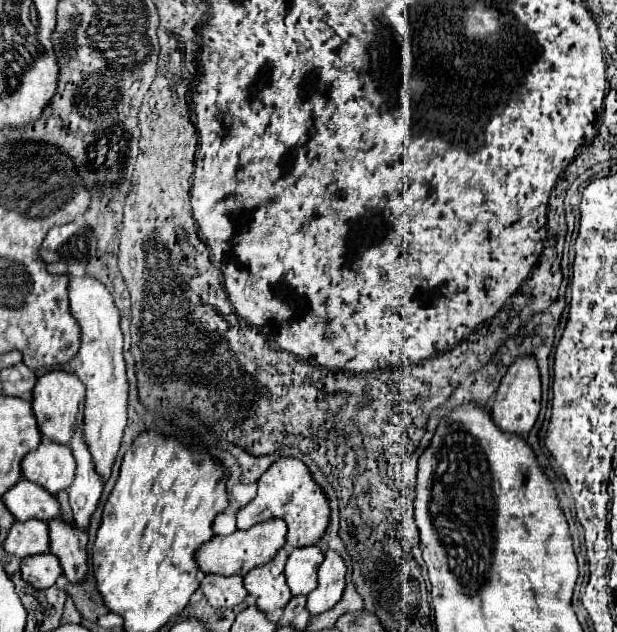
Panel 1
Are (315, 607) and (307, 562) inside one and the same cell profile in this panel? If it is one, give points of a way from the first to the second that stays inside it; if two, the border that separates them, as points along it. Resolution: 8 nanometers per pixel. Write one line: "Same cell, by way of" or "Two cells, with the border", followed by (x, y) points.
Two cells, with the border (307, 596), (310, 593), (312, 593), (312, 591), (314, 591), (316, 587), (318, 587), (318, 569), (319, 566), (323, 563), (325, 553)

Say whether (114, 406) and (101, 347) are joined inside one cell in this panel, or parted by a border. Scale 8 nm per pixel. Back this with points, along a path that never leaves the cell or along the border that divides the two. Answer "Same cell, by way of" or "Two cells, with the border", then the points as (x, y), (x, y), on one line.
Same cell, by way of (105, 376)

